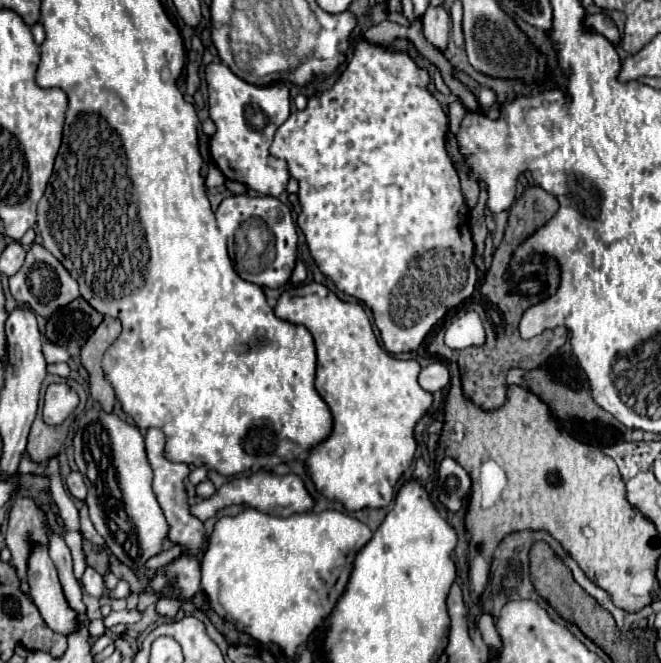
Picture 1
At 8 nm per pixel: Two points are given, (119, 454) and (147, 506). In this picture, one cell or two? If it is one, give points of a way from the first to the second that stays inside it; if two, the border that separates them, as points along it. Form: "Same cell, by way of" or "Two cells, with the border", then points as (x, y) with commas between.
Same cell, by way of (141, 496)

